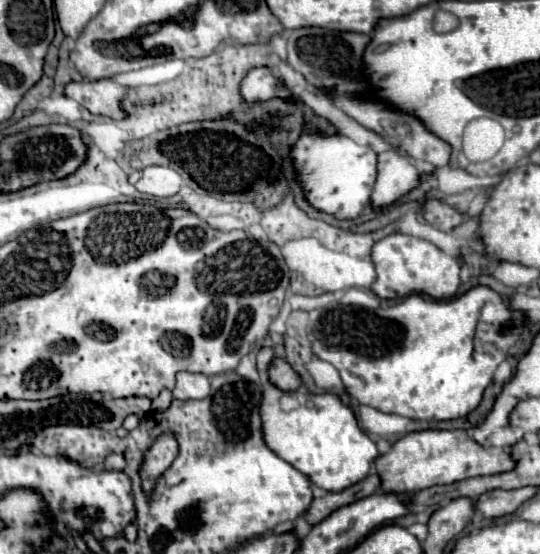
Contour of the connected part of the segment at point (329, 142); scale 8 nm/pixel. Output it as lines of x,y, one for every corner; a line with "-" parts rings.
308,134
298,140
292,158
312,206
334,214
336,218
356,218
362,212
376,182
376,152
372,148
360,146
342,134

